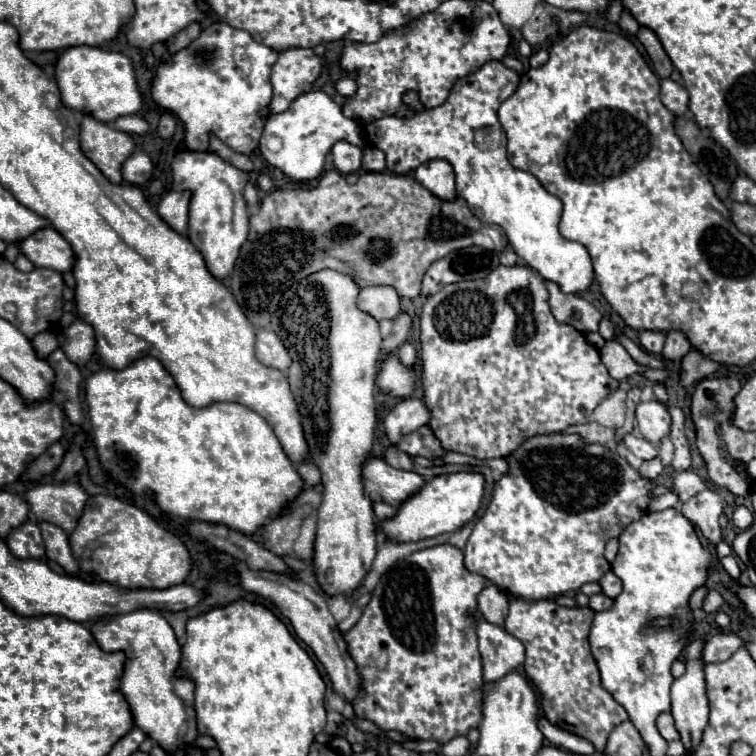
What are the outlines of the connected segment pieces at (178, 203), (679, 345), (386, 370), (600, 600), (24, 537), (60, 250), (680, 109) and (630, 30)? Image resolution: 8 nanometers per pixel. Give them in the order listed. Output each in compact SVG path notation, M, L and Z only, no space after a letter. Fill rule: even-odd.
M168 192L162 196L158 204L158 216L178 234L186 236L188 234L188 202L190 202L190 192Z
M670 330L670 332L666 334L666 344L664 344L662 354L664 354L668 360L678 362L678 360L682 360L682 358L688 354L690 348L692 348L692 344L690 344L690 340L686 338L684 332L680 332L680 330Z
M390 352L378 366L376 386L382 394L394 396L394 398L408 398L414 392L416 374L412 366L404 366L398 358L398 354Z
M594 594L594 596L590 596L590 608L594 610L594 612L602 612L602 610L608 610L608 608L612 608L612 598L608 598L608 596L604 596L604 594Z
M28 520L14 528L6 536L6 544L16 554L16 558L42 558L44 556L44 542L36 522Z
M52 226L38 230L36 234L32 234L30 238L18 244L22 248L22 254L34 266L50 268L62 274L62 272L70 272L76 262L76 254L72 246Z
M672 78L662 80L660 100L676 116L682 116L688 110L688 92L686 92L686 88L682 84L674 82Z
M623 11L618 23L622 31L631 36L636 36L640 25L628 11Z

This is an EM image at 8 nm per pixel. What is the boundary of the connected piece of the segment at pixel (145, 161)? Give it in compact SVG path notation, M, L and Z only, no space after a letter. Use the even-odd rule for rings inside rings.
M136 150L132 156L128 156L124 160L122 176L124 176L124 182L142 186L144 182L148 182L152 178L152 162L150 162L150 158L142 150Z

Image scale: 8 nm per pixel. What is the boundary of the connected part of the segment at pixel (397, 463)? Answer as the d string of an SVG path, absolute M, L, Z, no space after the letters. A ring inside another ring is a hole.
M388 446L386 452L384 452L384 462L388 462L390 466L394 468L400 468L400 470L412 470L412 460L406 452L400 452L398 446Z

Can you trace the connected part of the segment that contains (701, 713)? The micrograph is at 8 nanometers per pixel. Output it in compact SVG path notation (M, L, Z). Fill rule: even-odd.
M692 640L684 648L684 662L686 662L686 672L674 680L672 684L672 716L676 722L676 728L682 736L682 742L686 746L686 752L692 752L694 746L702 738L702 730L708 724L708 696L706 696L706 680L704 680L704 662L702 662L702 650L704 650L704 640Z

